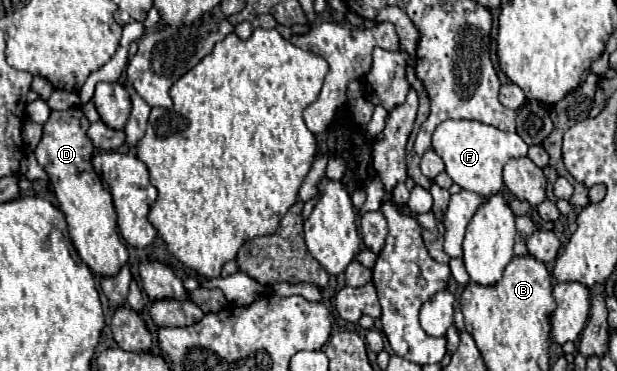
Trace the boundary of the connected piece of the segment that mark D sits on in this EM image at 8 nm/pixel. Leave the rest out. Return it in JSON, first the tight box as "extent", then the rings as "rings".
{"extent":[34,107,128,277],"rings":[[[72,107],[66,111],[52,111],[48,121],[42,125],[42,141],[38,143],[34,155],[38,159],[38,165],[48,173],[54,185],[60,209],[66,215],[70,239],[80,259],[96,275],[104,277],[118,273],[118,269],[128,261],[128,251],[120,241],[116,229],[116,211],[112,205],[110,191],[102,185],[90,161],[90,157],[94,155],[94,147],[86,137],[88,125],[90,123],[80,107]]]}

